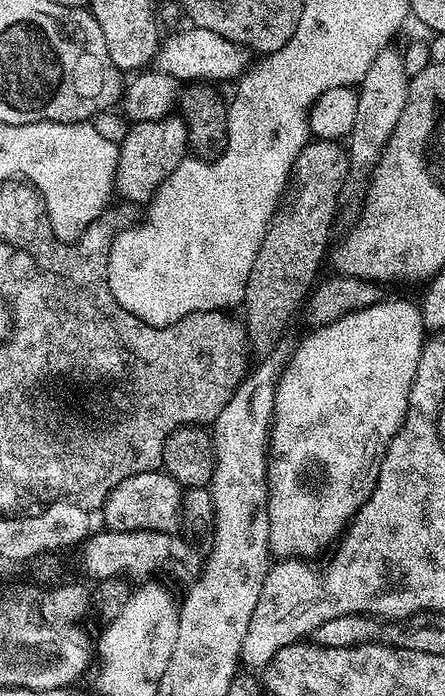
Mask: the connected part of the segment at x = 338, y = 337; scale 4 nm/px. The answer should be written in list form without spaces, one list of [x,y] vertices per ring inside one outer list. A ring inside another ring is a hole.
[[[388,298],[381,299],[379,304],[370,306],[366,310],[358,310],[357,312],[351,312],[346,314],[342,318],[338,318],[338,322],[330,322],[330,326],[322,326],[307,333],[309,336],[297,346],[292,352],[292,357],[287,357],[284,370],[280,374],[280,380],[276,384],[276,397],[274,398],[274,414],[272,415],[272,430],[270,433],[270,439],[268,442],[268,521],[270,522],[270,542],[268,543],[271,555],[276,558],[308,558],[306,556],[316,556],[319,552],[324,552],[328,547],[331,549],[333,545],[337,543],[344,536],[346,529],[360,513],[360,508],[370,498],[370,494],[376,489],[376,483],[378,482],[378,470],[382,466],[384,461],[384,455],[386,450],[390,446],[390,442],[400,432],[401,426],[404,424],[404,419],[408,413],[408,399],[410,398],[410,390],[412,389],[412,383],[414,382],[414,374],[418,370],[418,362],[420,361],[420,355],[424,349],[426,343],[426,329],[424,327],[424,320],[420,316],[419,307],[415,303],[411,304],[408,300],[388,300]]]

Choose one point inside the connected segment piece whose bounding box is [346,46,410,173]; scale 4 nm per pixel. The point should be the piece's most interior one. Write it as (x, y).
(382, 95)

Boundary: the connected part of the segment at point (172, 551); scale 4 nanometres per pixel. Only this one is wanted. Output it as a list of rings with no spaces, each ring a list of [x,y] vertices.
[[[96,530],[92,535],[84,539],[83,543],[79,545],[78,551],[80,551],[80,568],[92,579],[92,582],[99,582],[115,576],[152,578],[155,577],[152,576],[155,572],[169,572],[176,580],[191,582],[200,575],[202,567],[201,553],[194,551],[183,535],[171,532],[110,532]]]

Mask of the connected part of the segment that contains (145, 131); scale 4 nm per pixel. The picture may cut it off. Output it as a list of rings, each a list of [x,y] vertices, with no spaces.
[[[169,114],[163,120],[137,120],[132,129],[119,141],[120,153],[116,167],[115,191],[121,201],[144,206],[151,201],[156,188],[162,186],[174,166],[182,162],[189,151],[188,131],[179,115]]]

